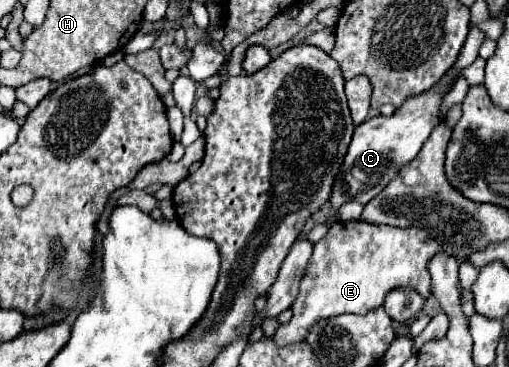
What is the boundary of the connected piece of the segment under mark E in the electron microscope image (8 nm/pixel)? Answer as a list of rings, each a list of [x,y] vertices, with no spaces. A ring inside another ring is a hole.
[[[346,221],[346,223],[334,223],[332,229],[314,245],[312,259],[308,261],[306,275],[300,283],[300,293],[292,305],[292,319],[286,325],[280,325],[276,329],[274,341],[278,345],[290,345],[306,341],[308,331],[320,321],[330,319],[342,313],[360,313],[364,315],[370,309],[376,309],[382,305],[382,299],[388,291],[394,287],[410,287],[414,291],[420,291],[424,299],[430,297],[430,275],[428,275],[428,263],[432,255],[438,251],[436,241],[404,241],[404,229],[392,229],[390,225],[368,225],[364,221]]]

